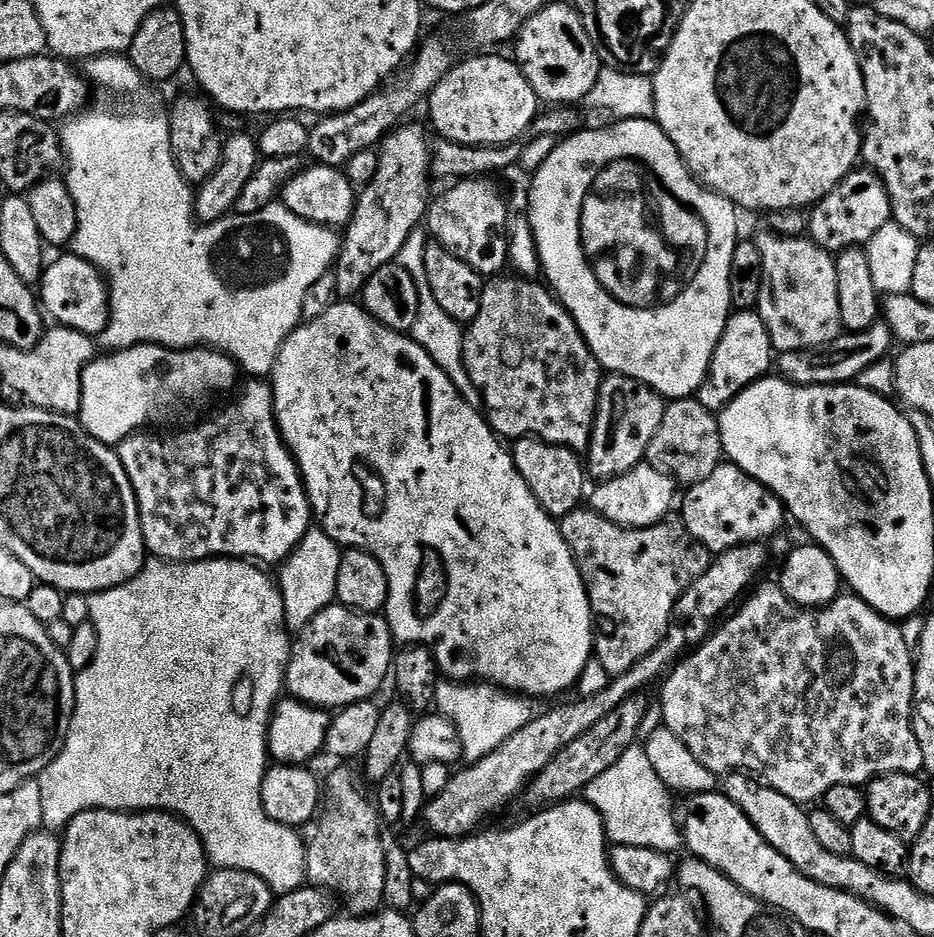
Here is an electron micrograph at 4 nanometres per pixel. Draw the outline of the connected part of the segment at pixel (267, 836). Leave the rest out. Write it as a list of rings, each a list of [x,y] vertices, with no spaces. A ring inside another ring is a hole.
[[[152,558],[137,576],[130,578],[130,582],[88,596],[90,623],[98,630],[98,654],[92,665],[76,676],[76,709],[68,737],[58,758],[50,762],[50,766],[46,766],[38,777],[42,790],[42,825],[47,831],[63,833],[75,816],[98,808],[104,808],[107,812],[166,812],[179,816],[200,835],[204,853],[216,868],[233,868],[258,874],[258,878],[262,878],[262,882],[266,882],[276,896],[285,896],[305,887],[308,875],[305,837],[300,837],[301,833],[295,828],[274,822],[274,818],[270,818],[262,806],[262,778],[270,767],[268,723],[286,688],[288,659],[292,656],[294,643],[288,631],[280,585],[263,571],[267,572],[263,567],[239,558],[193,560],[186,564]]]

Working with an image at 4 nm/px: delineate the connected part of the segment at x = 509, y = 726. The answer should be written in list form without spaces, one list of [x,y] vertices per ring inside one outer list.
[[[441,682],[436,688],[435,711],[458,730],[462,738],[463,759],[471,762],[494,754],[506,738],[514,738],[534,715],[533,701],[514,692],[506,692],[487,682]]]

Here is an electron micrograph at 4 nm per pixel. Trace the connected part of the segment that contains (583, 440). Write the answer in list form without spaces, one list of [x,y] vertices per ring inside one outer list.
[[[507,276],[485,283],[478,318],[464,334],[464,369],[482,394],[486,419],[505,441],[535,436],[587,453],[600,397],[600,363],[572,315],[543,283]]]

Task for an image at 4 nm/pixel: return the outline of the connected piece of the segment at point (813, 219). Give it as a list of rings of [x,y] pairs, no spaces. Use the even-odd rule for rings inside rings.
[[[867,166],[857,167],[830,194],[817,200],[807,213],[807,239],[812,240],[822,250],[833,254],[846,251],[847,248],[864,248],[892,220],[890,198],[886,186],[880,177]]]

